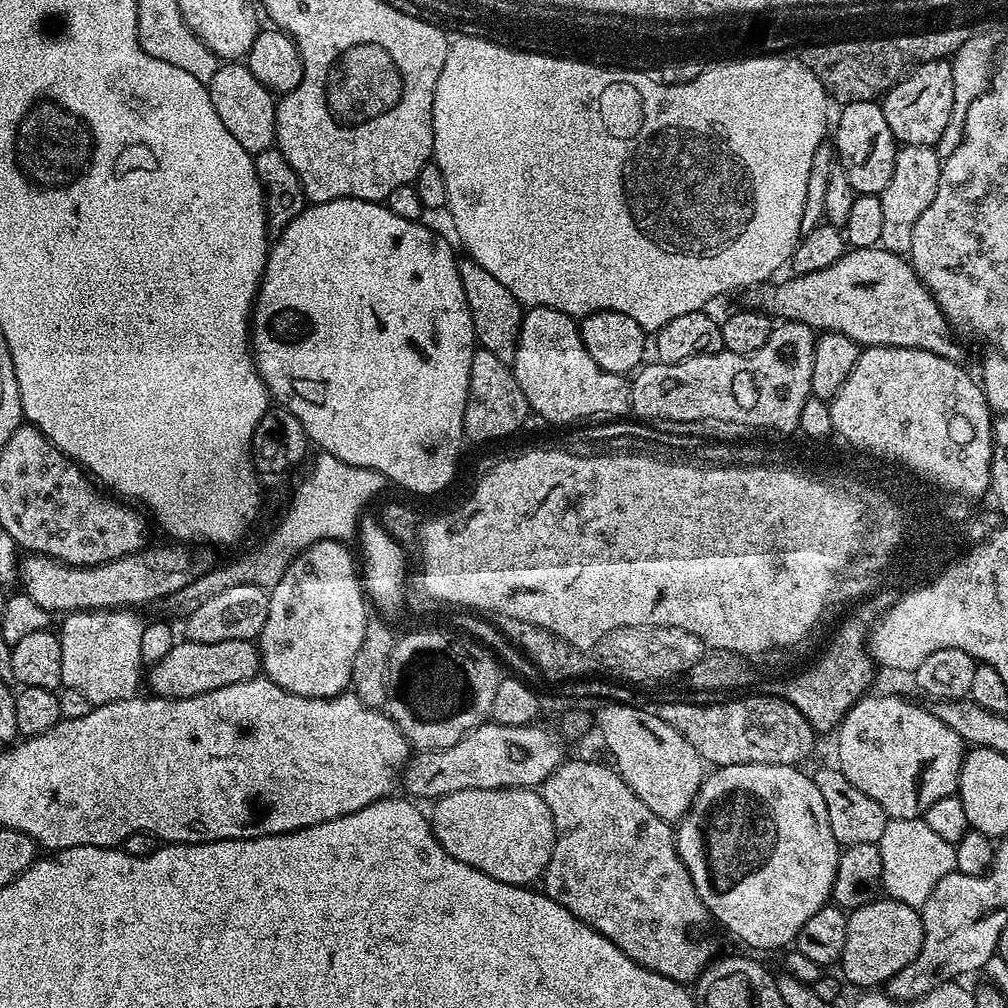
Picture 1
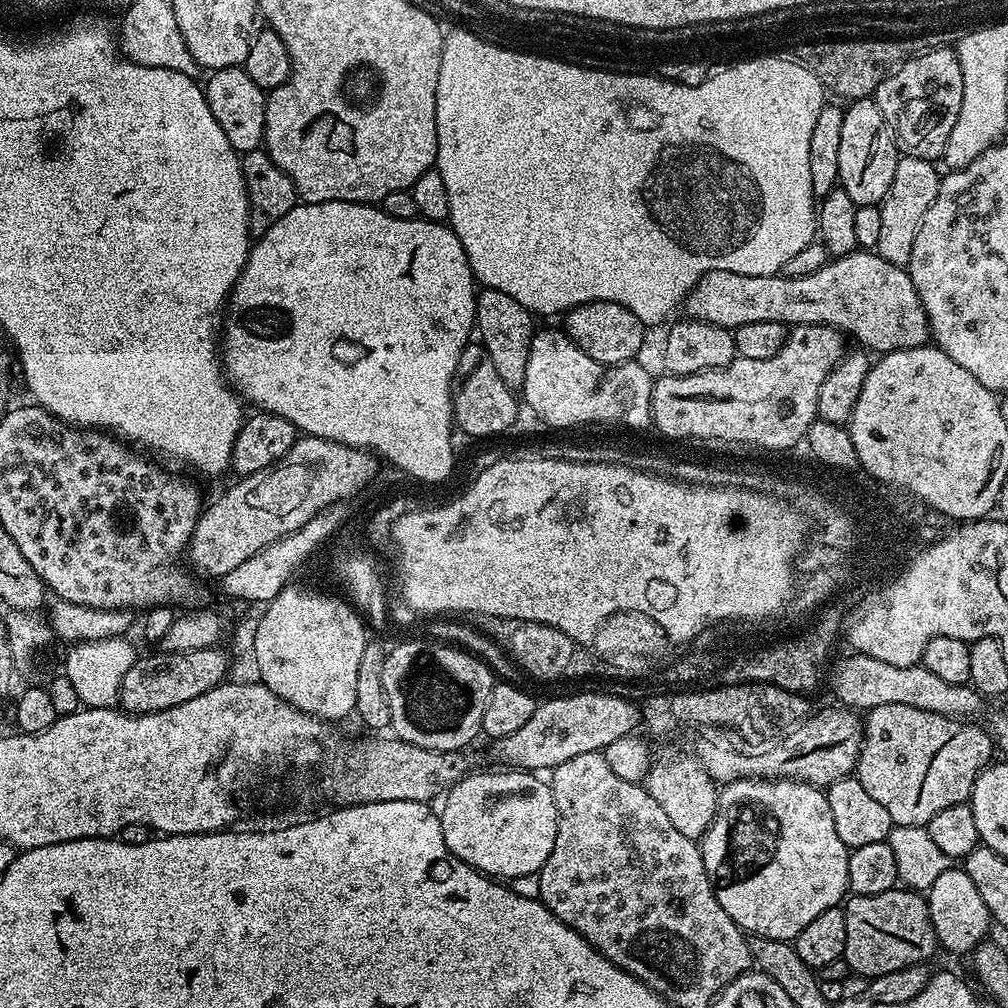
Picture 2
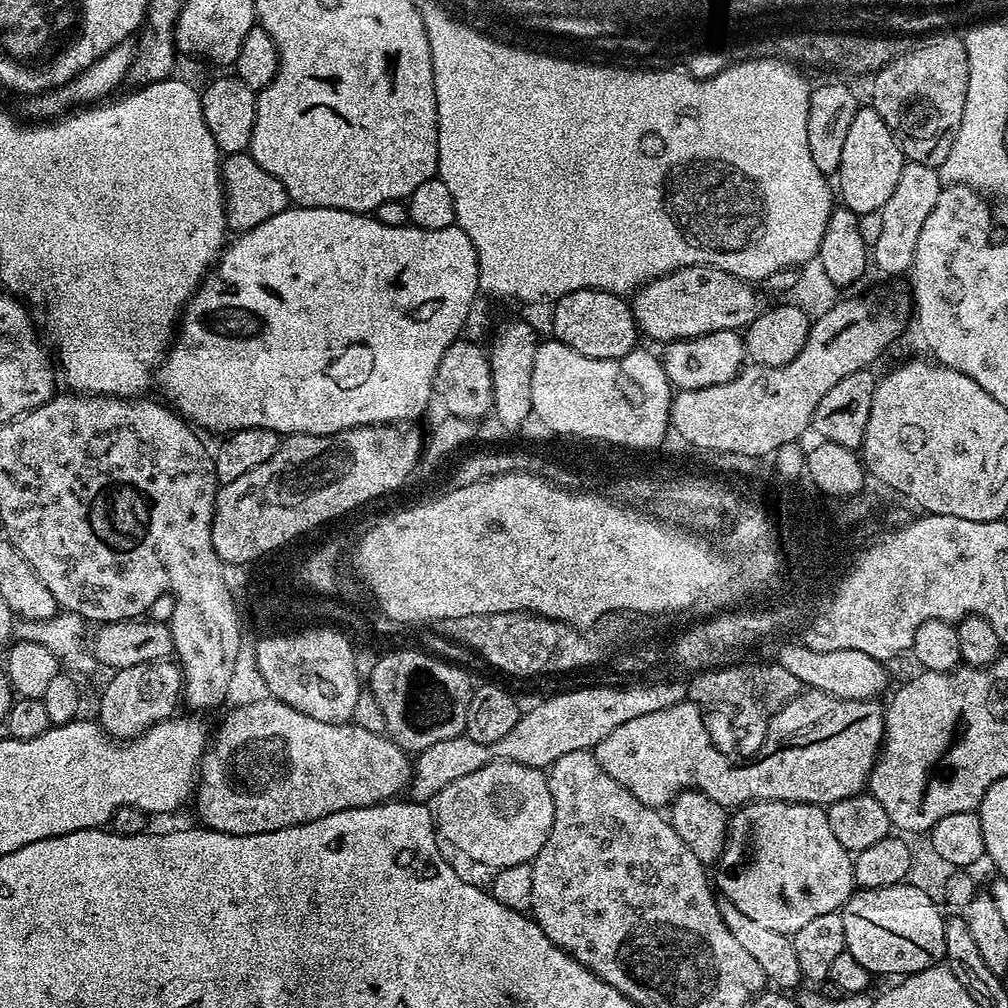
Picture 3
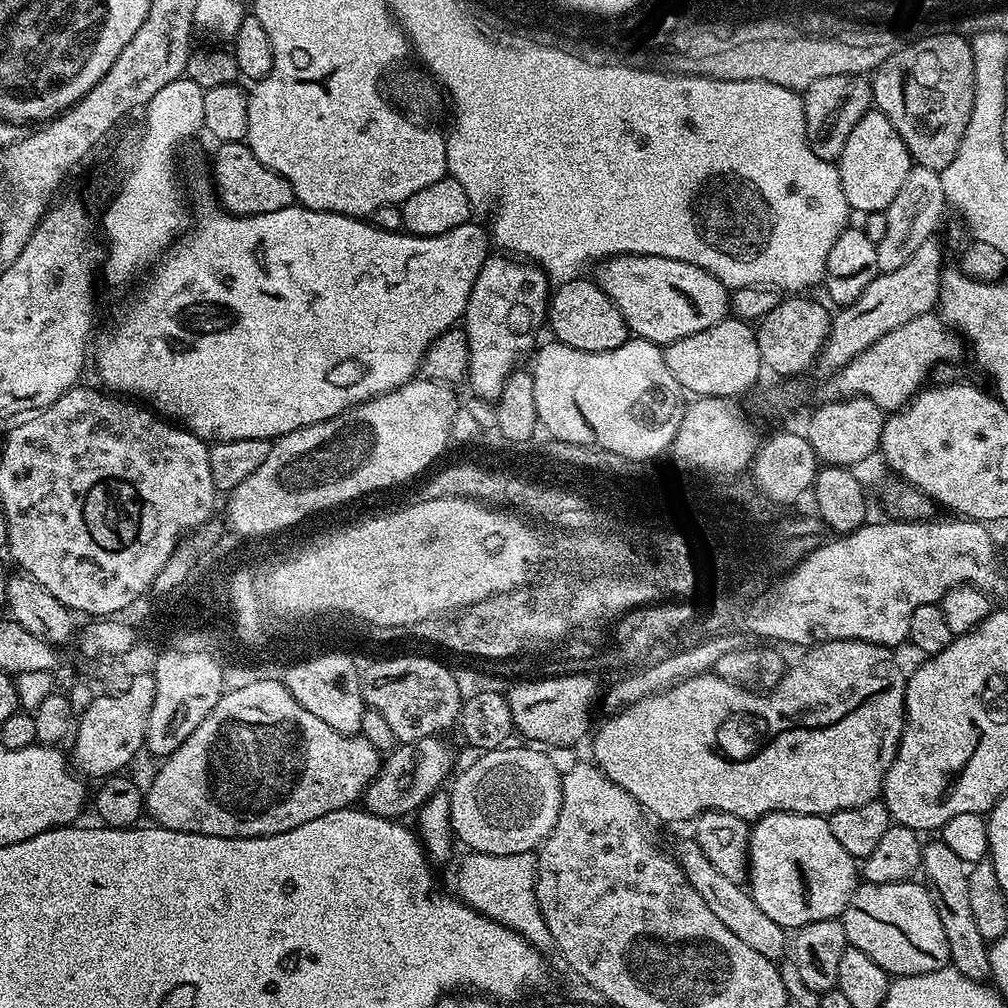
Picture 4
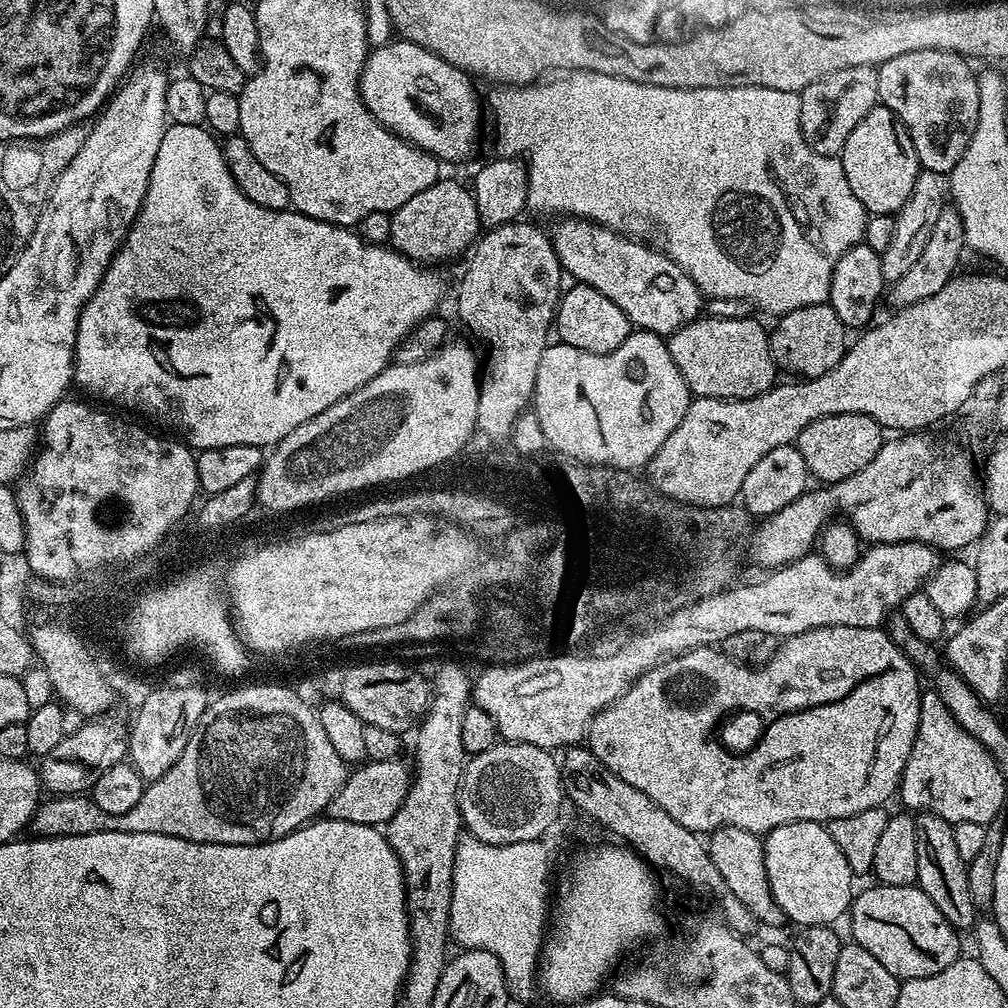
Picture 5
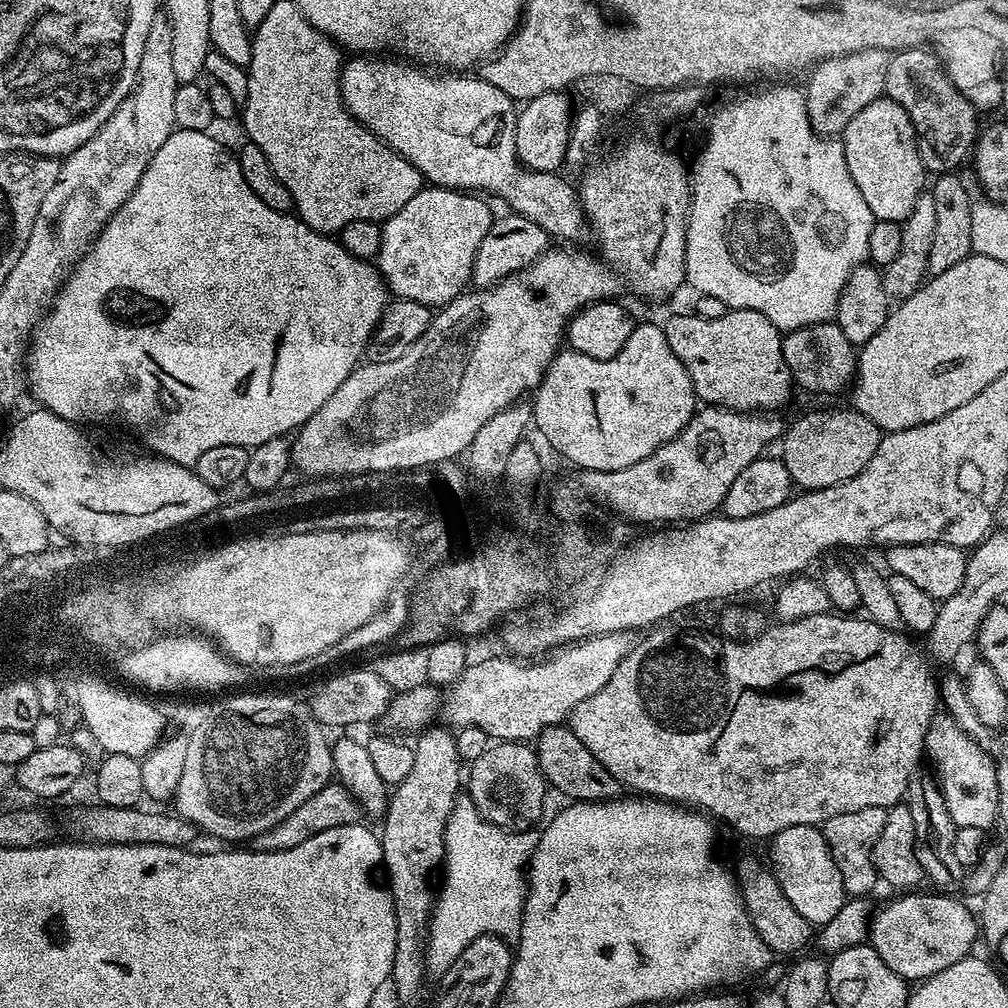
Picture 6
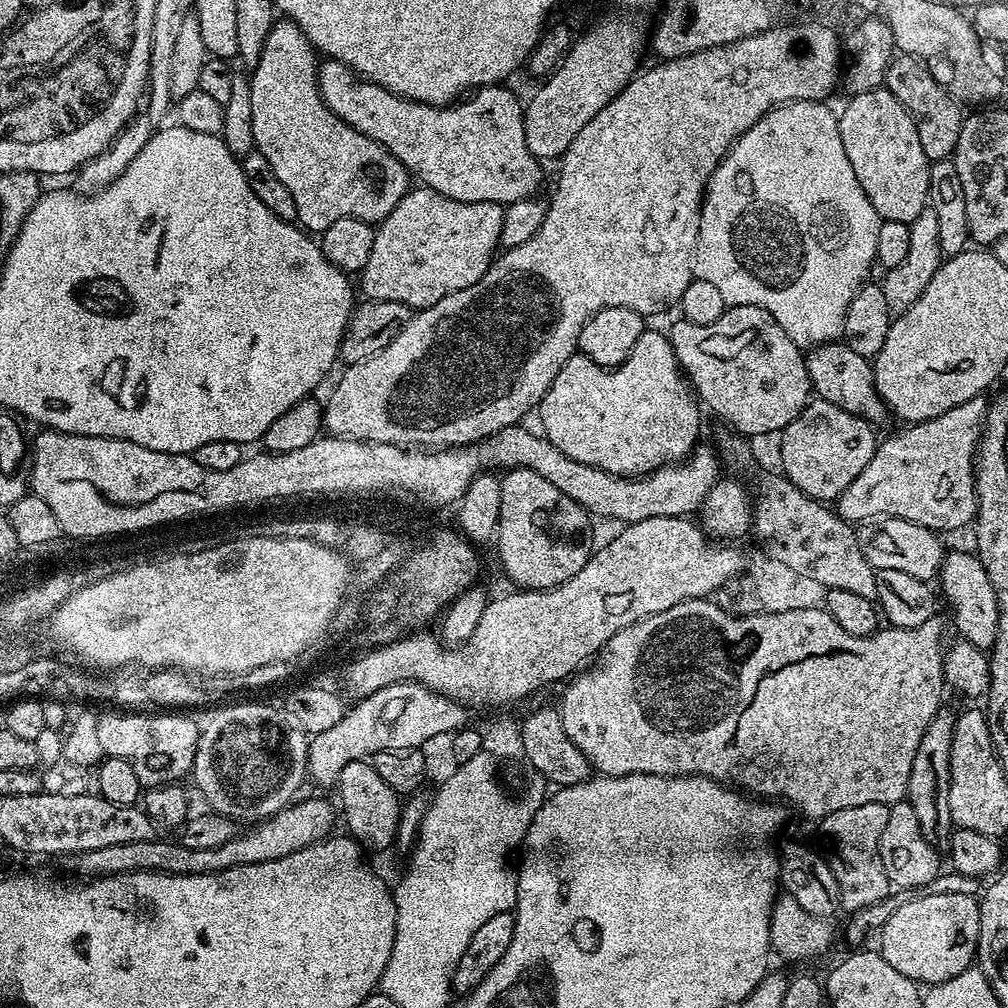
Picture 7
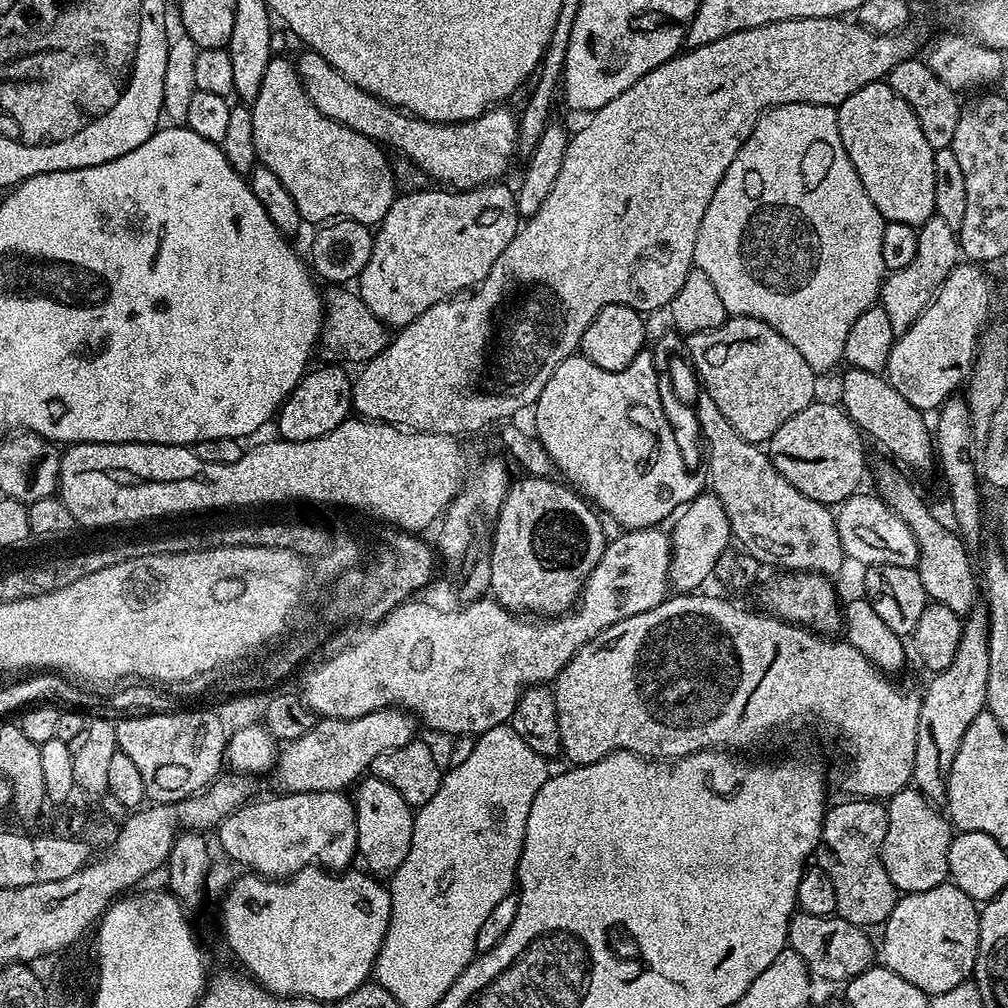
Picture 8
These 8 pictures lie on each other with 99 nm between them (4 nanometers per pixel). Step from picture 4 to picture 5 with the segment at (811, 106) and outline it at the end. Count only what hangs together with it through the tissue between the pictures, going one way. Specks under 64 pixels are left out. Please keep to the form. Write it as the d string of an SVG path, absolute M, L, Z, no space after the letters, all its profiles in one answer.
M873 65L847 67L844 70L838 70L823 76L818 82L810 82L799 92L800 98L800 129L804 135L804 141L814 150L823 156L839 155L841 149L845 146L845 140L858 124L869 113L869 110L877 107L879 100L877 98L877 72Z

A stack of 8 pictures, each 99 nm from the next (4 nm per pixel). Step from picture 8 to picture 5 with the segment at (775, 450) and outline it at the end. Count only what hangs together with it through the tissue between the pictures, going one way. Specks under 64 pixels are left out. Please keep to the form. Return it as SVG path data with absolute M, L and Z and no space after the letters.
M834 414L810 422L810 426L798 434L794 446L802 454L802 462L806 462L809 477L816 479L817 476L820 479L817 481L830 485L850 478L850 474L858 474L858 470L878 454L885 439L885 429L866 414Z

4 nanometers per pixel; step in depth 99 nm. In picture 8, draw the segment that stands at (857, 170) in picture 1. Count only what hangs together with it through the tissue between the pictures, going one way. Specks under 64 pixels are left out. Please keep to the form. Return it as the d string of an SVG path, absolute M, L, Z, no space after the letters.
M877 82L862 86L862 90L854 90L850 98L846 98L836 108L838 118L838 134L842 134L842 146L846 146L846 154L858 170L858 178L862 178L862 186L866 186L866 194L870 194L870 202L882 214L882 218L890 224L902 222L919 226L936 215L934 206L934 158L936 149L926 142L926 134L922 134L922 126L918 126L918 118L906 101L888 85Z

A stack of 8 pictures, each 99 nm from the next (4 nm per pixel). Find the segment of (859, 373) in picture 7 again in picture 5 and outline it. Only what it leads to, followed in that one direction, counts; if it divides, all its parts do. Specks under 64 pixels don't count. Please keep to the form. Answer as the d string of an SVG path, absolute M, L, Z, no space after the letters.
M825 302L814 306L802 306L798 310L790 310L779 317L776 329L771 329L768 345L772 351L772 359L781 369L793 372L793 377L813 380L818 374L826 374L826 370L834 370L846 351L846 329L838 314L834 314L832 305Z

